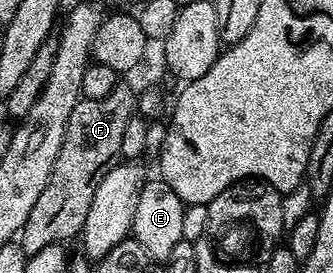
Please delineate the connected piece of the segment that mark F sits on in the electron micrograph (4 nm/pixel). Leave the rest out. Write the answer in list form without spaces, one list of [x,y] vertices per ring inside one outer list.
[[[118,83],[111,95],[103,95],[103,99],[82,99],[75,111],[71,111],[51,179],[47,187],[43,187],[43,195],[39,195],[35,207],[31,207],[31,215],[27,215],[27,223],[19,234],[19,244],[26,254],[43,251],[48,245],[69,243],[80,234],[87,211],[91,211],[91,199],[95,199],[95,191],[99,183],[103,183],[103,175],[118,164],[123,131],[127,131],[127,123],[137,108],[135,93],[133,95],[125,83]]]

